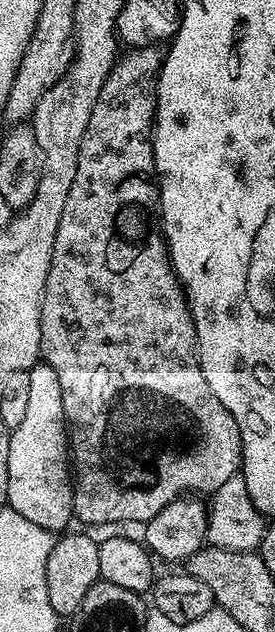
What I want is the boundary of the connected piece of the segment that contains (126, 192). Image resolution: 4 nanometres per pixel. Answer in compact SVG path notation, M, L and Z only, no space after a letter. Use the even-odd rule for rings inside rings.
M154 45L140 46L131 48L126 51L127 55L120 57L112 66L109 76L105 80L105 84L101 84L101 92L97 96L97 104L93 104L93 116L89 116L89 128L85 128L85 136L81 136L81 152L77 156L77 176L73 176L73 188L69 188L69 196L65 200L65 212L61 212L61 220L57 224L57 240L53 240L53 252L51 253L51 263L49 264L49 272L45 280L45 288L43 289L43 303L41 304L41 348L39 349L42 361L49 364L49 368L53 368L53 372L57 372L57 381L61 383L61 404L65 408L65 416L69 427L69 458L73 463L73 514L76 519L79 518L88 527L105 524L107 521L119 520L141 520L148 522L153 520L153 516L157 516L157 512L161 512L161 508L165 508L165 504L169 504L174 498L182 498L188 492L194 492L199 496L211 496L215 490L221 488L223 484L234 474L240 473L243 465L243 441L241 440L241 431L237 420L233 420L233 416L229 412L229 408L225 408L225 404L221 404L221 400L217 400L217 396L213 396L213 388L209 388L209 384L205 384L205 372L201 372L201 364L199 363L199 355L195 349L195 325L193 324L193 316L191 310L187 307L187 296L183 293L183 283L175 275L175 271L171 269L171 258L167 255L167 244L163 241L163 236L160 227L157 225L157 207L159 204L159 188L156 179L153 177L155 172L155 157L153 156L153 148L151 147L151 135L155 125L155 83L159 67L163 64L164 55L159 54Z

